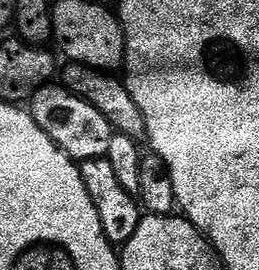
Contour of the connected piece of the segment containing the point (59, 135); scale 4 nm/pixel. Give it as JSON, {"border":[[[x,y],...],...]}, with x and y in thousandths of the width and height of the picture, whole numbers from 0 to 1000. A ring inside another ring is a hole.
{"border":[[[193,311],[135,337],[120,367],[120,419],[135,459],[151,459],[151,474],[166,474],[181,504],[197,504],[197,519],[247,570],[263,570],[301,604],[355,585],[398,585],[413,548],[429,548],[429,504],[444,485],[432,459],[405,441],[405,422],[351,400],[336,370],[290,356],[247,315]]]}

